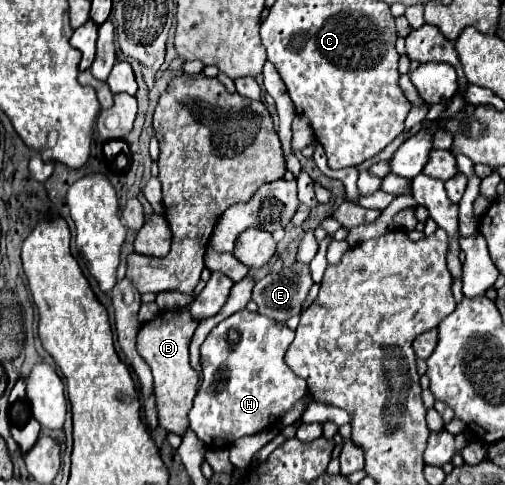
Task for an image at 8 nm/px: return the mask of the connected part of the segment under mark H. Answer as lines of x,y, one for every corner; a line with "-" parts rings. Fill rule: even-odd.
237,311
231,317
223,319
201,345
201,367
203,383
195,397
195,403
189,411
189,427
197,437
209,447
229,447
243,435
255,435
277,423
297,401
307,395
307,383
297,377
285,363
285,351
291,345
295,333
269,317
263,317
255,311

